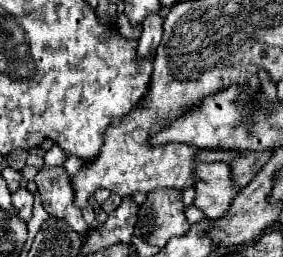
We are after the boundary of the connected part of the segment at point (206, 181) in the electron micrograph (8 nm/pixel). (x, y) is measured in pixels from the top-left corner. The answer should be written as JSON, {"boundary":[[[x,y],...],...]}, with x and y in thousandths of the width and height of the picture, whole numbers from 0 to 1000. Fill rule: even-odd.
{"boundary":[[[703,634],[689,735],[689,798],[746,852],[795,837],[816,805],[816,774],[852,743],[802,634]]]}

